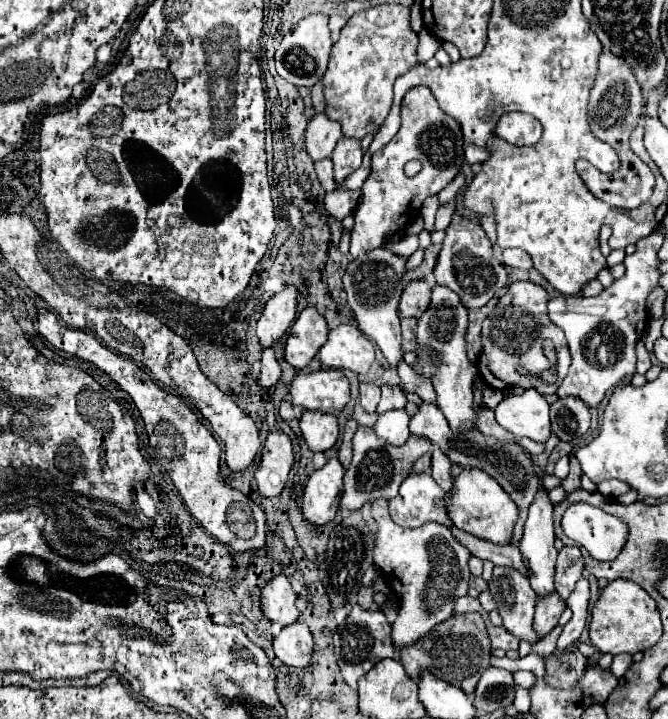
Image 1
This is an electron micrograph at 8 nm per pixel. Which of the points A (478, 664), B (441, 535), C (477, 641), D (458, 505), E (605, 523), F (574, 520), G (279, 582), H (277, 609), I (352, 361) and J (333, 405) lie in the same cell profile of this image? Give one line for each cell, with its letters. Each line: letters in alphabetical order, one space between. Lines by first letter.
A C
B
D
E F
G H
I
J

